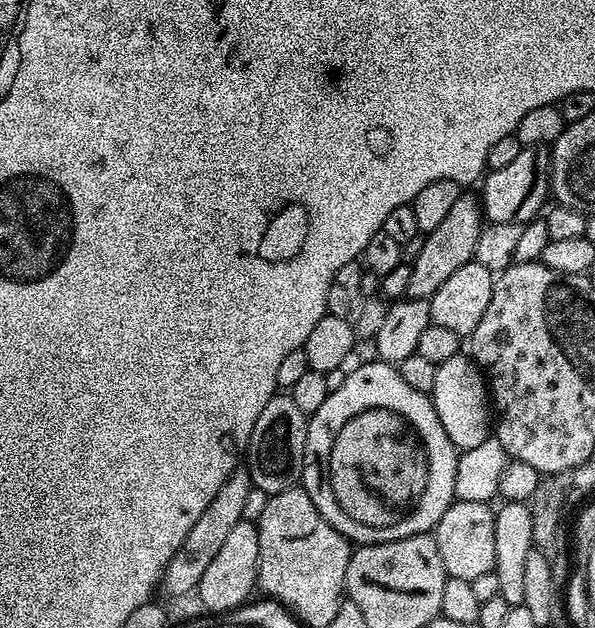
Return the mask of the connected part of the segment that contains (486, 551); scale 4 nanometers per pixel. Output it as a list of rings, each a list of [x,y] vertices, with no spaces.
[[[452,501],[434,528],[434,538],[442,565],[453,579],[473,581],[495,568],[495,519],[496,511],[489,504],[478,501]]]

